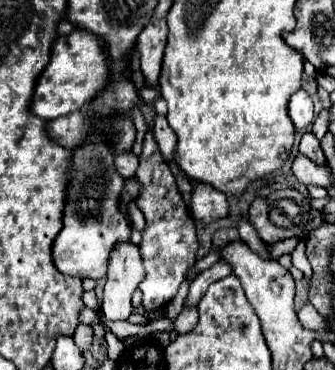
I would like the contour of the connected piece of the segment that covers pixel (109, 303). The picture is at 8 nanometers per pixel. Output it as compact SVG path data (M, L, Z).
M122 243L114 249L108 263L108 279L104 285L104 299L100 311L110 321L128 319L132 313L132 293L144 277L140 249L134 243Z

